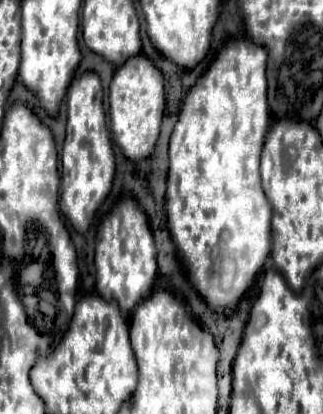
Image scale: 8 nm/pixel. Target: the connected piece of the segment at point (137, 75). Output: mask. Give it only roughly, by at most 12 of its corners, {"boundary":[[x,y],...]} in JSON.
{"boundary":[[145,55],[109,85],[113,141],[147,159],[165,111],[163,75]]}

